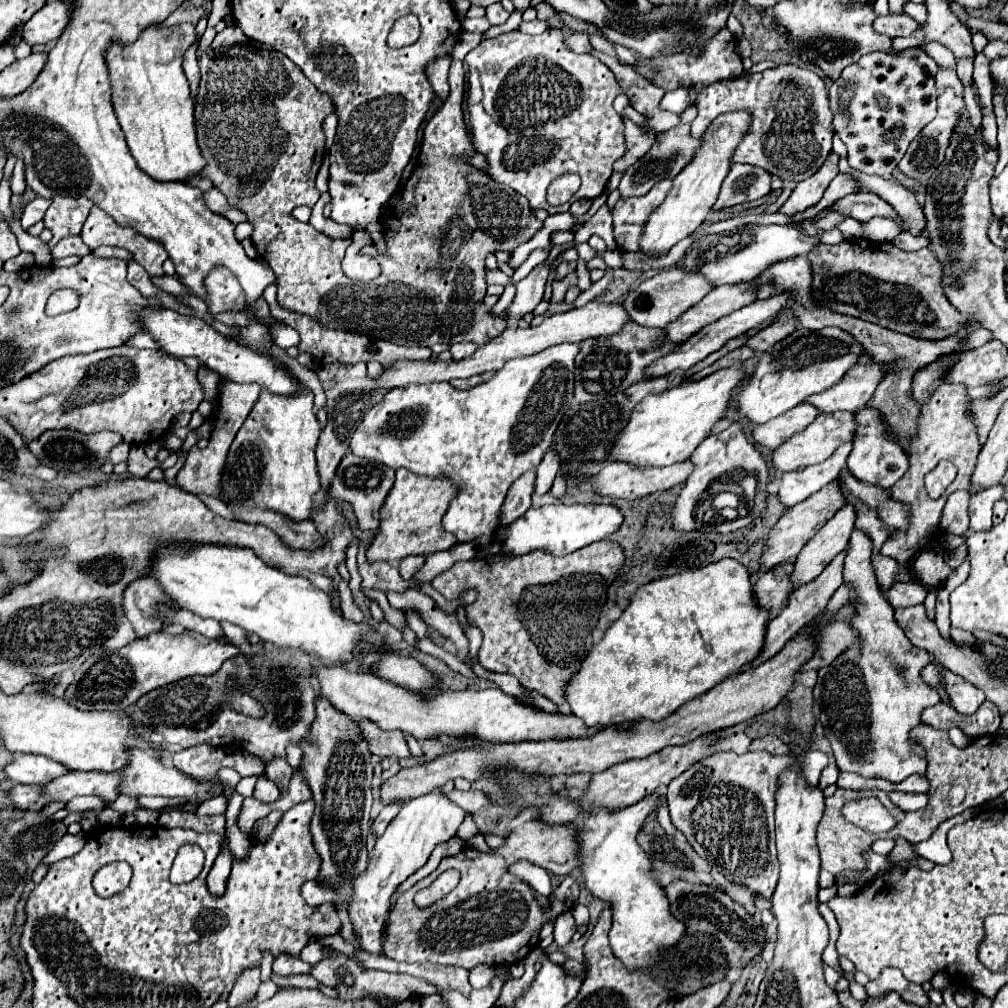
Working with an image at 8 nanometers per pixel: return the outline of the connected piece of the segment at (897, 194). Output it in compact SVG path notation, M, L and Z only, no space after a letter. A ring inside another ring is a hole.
M840 159L840 173L842 175L856 175L856 183L860 183L860 191L868 191L868 193L876 193L882 199L886 199L902 219L908 221L908 231L912 235L920 235L926 227L924 223L924 209L922 205L916 201L914 193L898 183L892 183L888 179L882 177L874 177L874 175L864 175L862 171L856 171L848 165L846 159Z

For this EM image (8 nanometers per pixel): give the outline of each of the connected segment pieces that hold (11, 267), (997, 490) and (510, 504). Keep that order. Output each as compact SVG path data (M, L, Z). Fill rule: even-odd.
M24 251L4 263L6 271L20 271L20 269L28 269L28 267L34 267L34 255L32 253L24 253Z
M1002 483L984 489L970 499L970 529L974 531L990 531L992 529L992 505L1004 497Z
M526 471L524 475L520 475L508 495L506 501L502 505L502 517L500 517L500 525L508 525L512 521L516 521L520 515L524 515L530 509L530 495L534 491L534 479L536 479L536 471Z

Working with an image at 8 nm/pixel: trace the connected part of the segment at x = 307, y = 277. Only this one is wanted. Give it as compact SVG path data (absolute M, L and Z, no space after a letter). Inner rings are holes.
M248 45L228 47L208 51L198 63L202 79L196 97L194 123L198 147L206 159L200 177L210 179L214 187L226 195L228 205L240 209L248 217L248 223L254 227L250 239L258 255L272 267L278 279L278 305L282 309L310 315L328 329L368 335L406 347L432 347L434 343L452 345L460 341L484 343L508 327L502 317L496 321L496 317L492 317L488 307L482 303L486 295L484 263L486 257L494 255L498 249L512 253L520 243L532 239L532 235L540 231L542 221L534 217L528 199L512 191L512 187L504 187L504 183L488 179L488 175L474 165L468 165L466 159L472 157L474 151L462 113L466 77L462 61L452 61L450 65L448 97L428 121L418 165L400 193L404 203L416 203L416 213L404 215L400 207L386 211L384 225L388 227L388 233L384 237L388 243L388 257L380 255L376 247L366 247L366 253L376 257L382 267L382 273L368 283L352 281L342 273L340 263L352 239L330 239L320 235L310 223L300 223L292 217L294 207L314 207L320 199L320 193L314 187L314 179L324 157L324 133L320 125L324 117L334 111L332 99L322 91L316 91L300 67L296 67L290 59L284 59L280 51L252 49Z

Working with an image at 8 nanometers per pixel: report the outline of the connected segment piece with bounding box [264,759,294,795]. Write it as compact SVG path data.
M274 759L274 761L266 767L264 775L268 775L268 779L276 781L278 787L280 787L280 793L284 795L286 789L288 789L288 785L290 785L290 779L292 779L292 775L294 775L294 769L288 765L288 761L284 761L284 759Z

